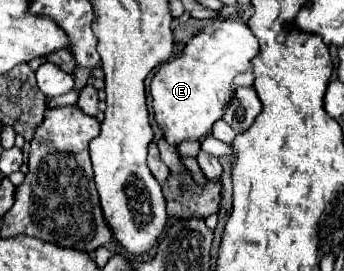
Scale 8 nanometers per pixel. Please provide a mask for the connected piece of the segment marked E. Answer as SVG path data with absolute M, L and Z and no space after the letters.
M216 18L190 38L180 56L160 64L152 82L154 120L168 144L178 146L186 138L204 140L212 124L224 116L238 86L252 86L252 58L258 54L258 40L242 18Z

